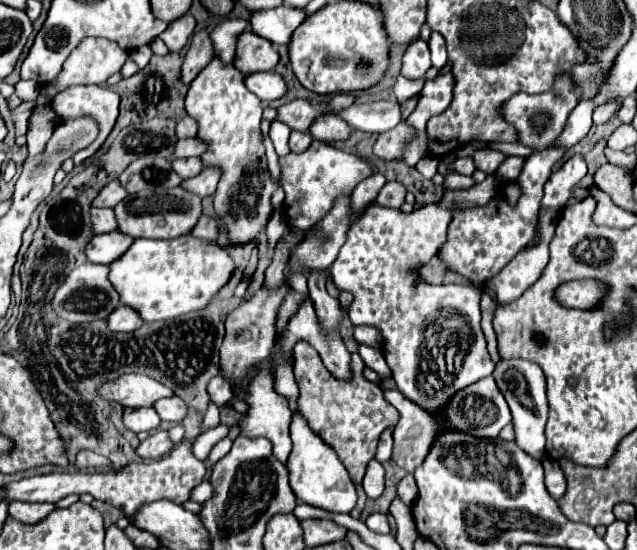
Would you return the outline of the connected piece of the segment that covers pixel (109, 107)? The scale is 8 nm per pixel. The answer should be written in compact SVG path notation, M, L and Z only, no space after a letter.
M97 85L68 88L50 101L52 111L58 115L58 121L74 119L76 115L92 115L92 119L100 123L100 135L84 151L76 151L76 155L72 157L76 165L94 155L98 147L104 143L118 117L118 105L120 105L118 93L114 93L108 87Z

